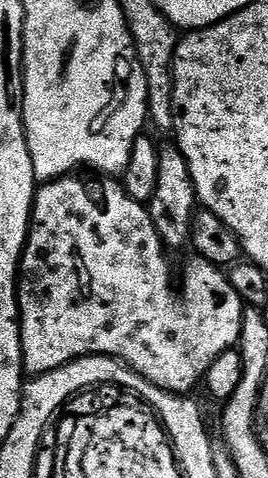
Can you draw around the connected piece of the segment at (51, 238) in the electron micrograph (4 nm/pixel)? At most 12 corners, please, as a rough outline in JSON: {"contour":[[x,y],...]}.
{"contour":[[86,174],[34,194],[31,377],[112,356],[193,393],[242,339],[229,275],[174,289],[147,205]]}

